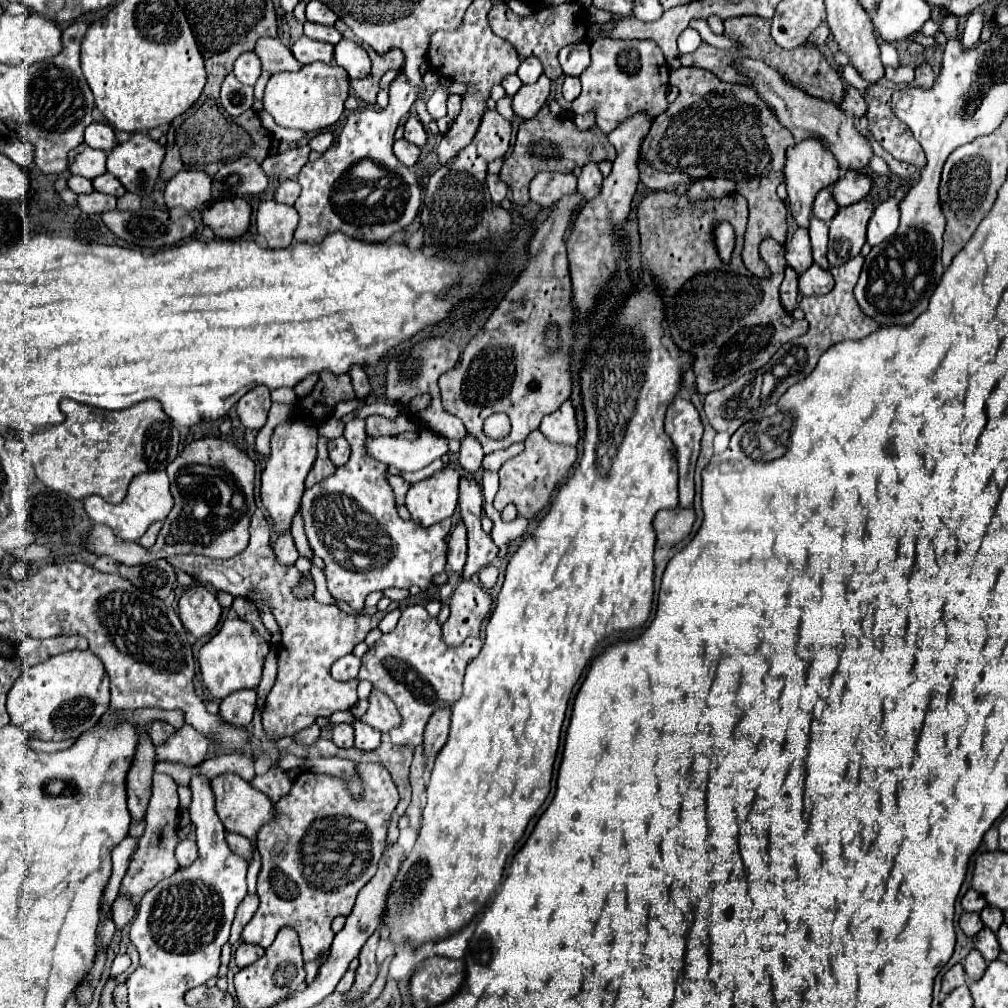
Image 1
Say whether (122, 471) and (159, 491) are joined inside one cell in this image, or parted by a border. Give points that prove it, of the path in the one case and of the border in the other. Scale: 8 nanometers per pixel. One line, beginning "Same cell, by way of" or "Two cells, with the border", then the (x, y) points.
Two cells, with the border (91, 496), (98, 495), (104, 498), (106, 502), (110, 502), (110, 504), (119, 504), (126, 497), (130, 482), (138, 474), (165, 470)

